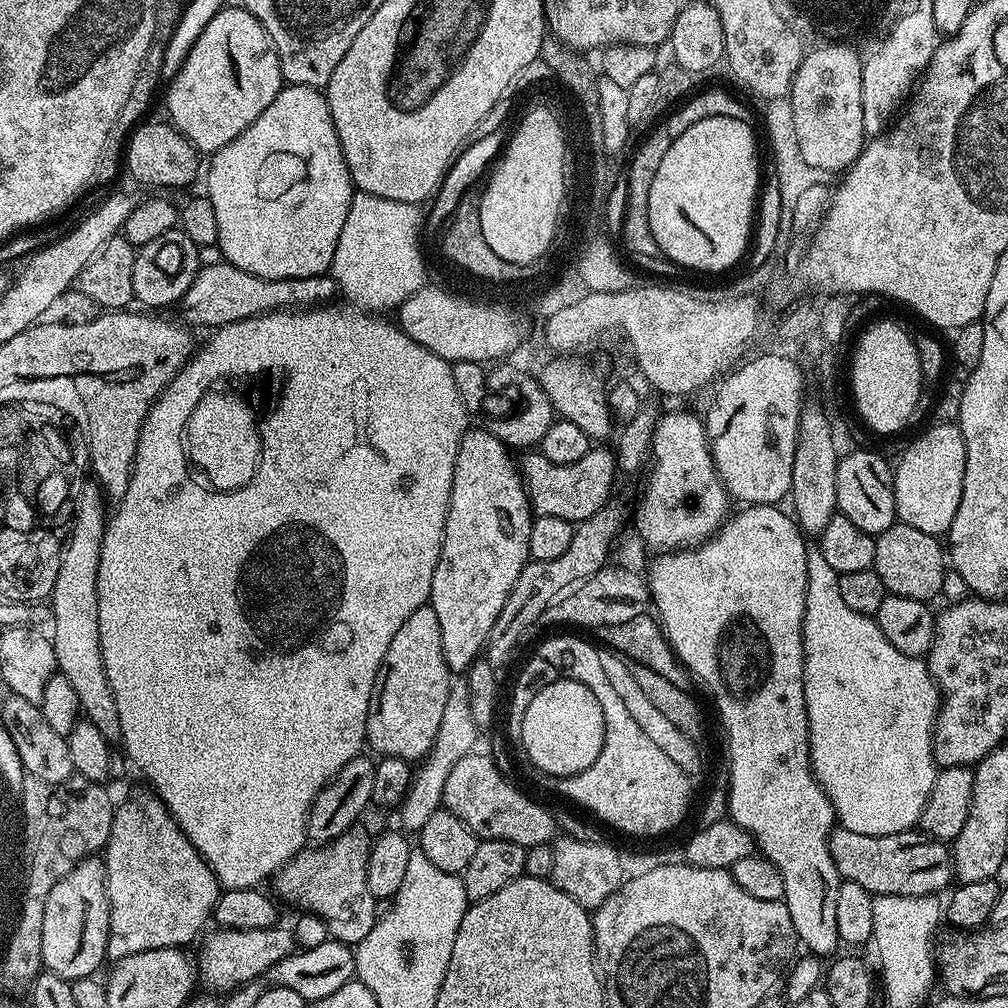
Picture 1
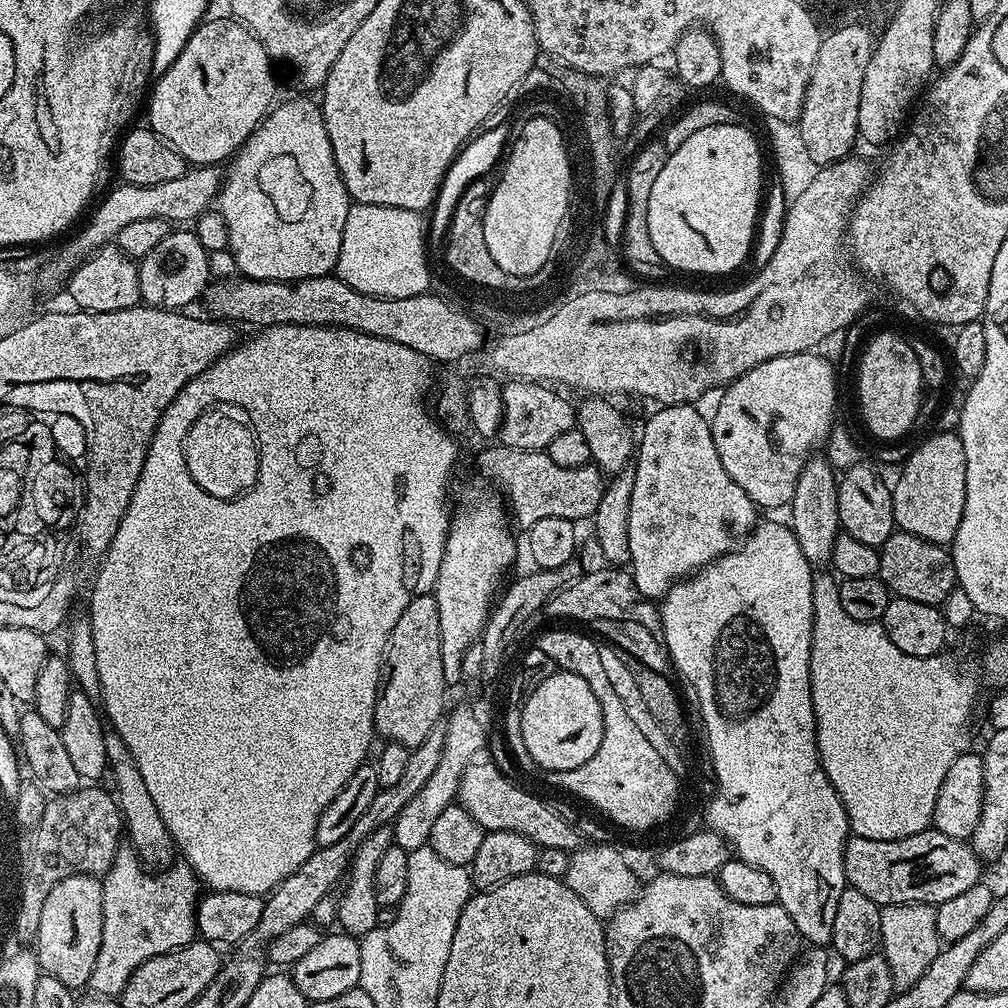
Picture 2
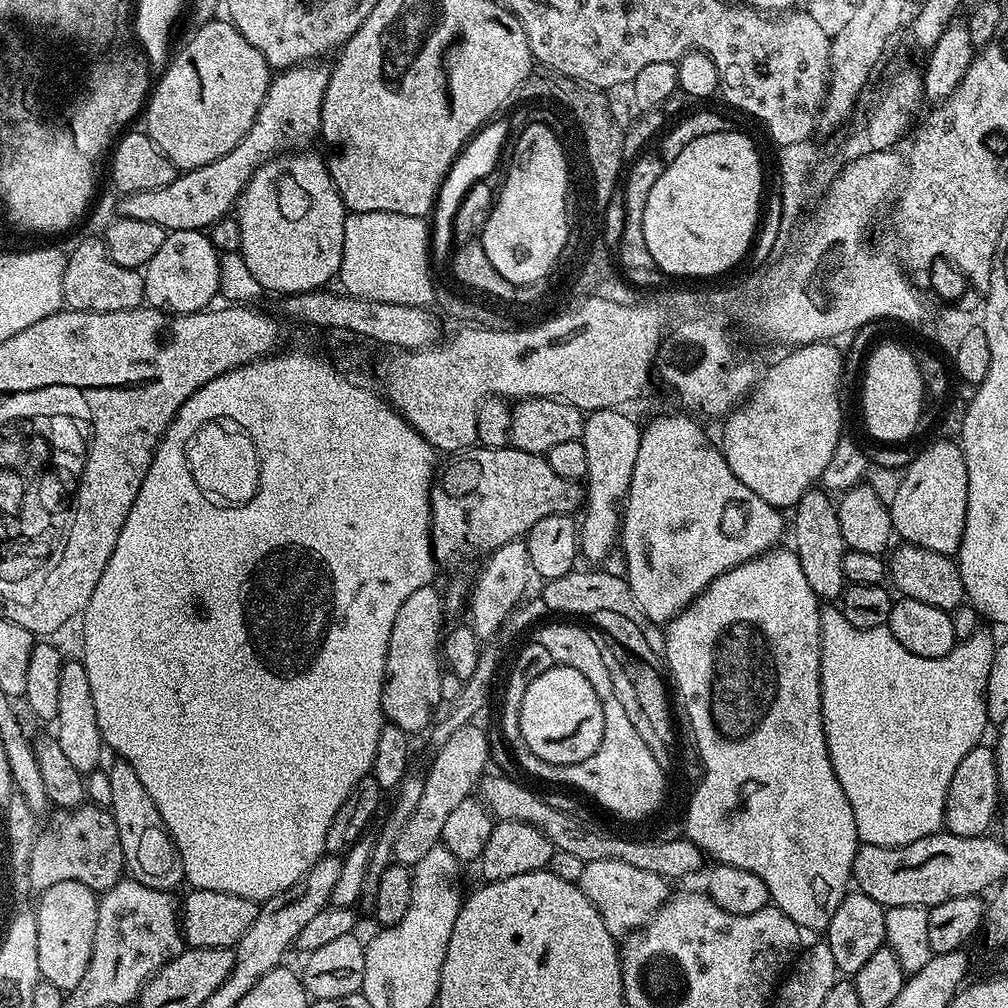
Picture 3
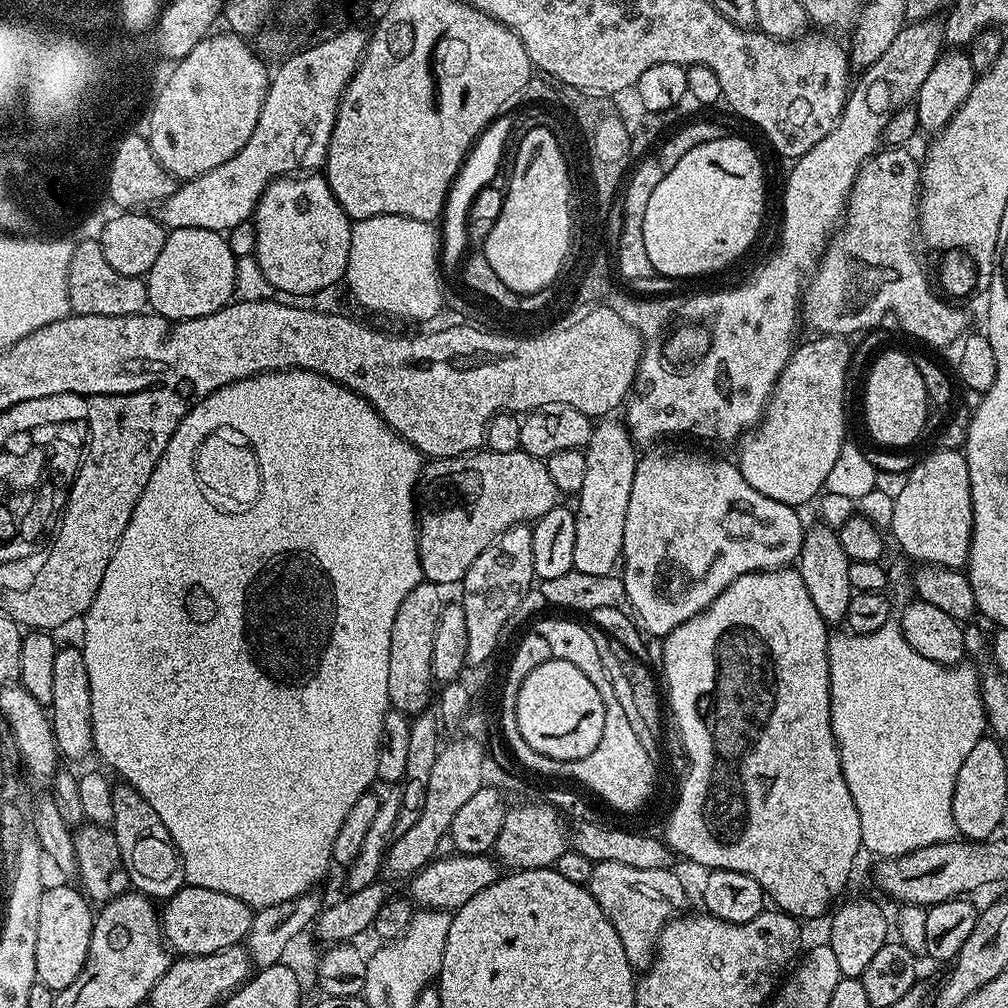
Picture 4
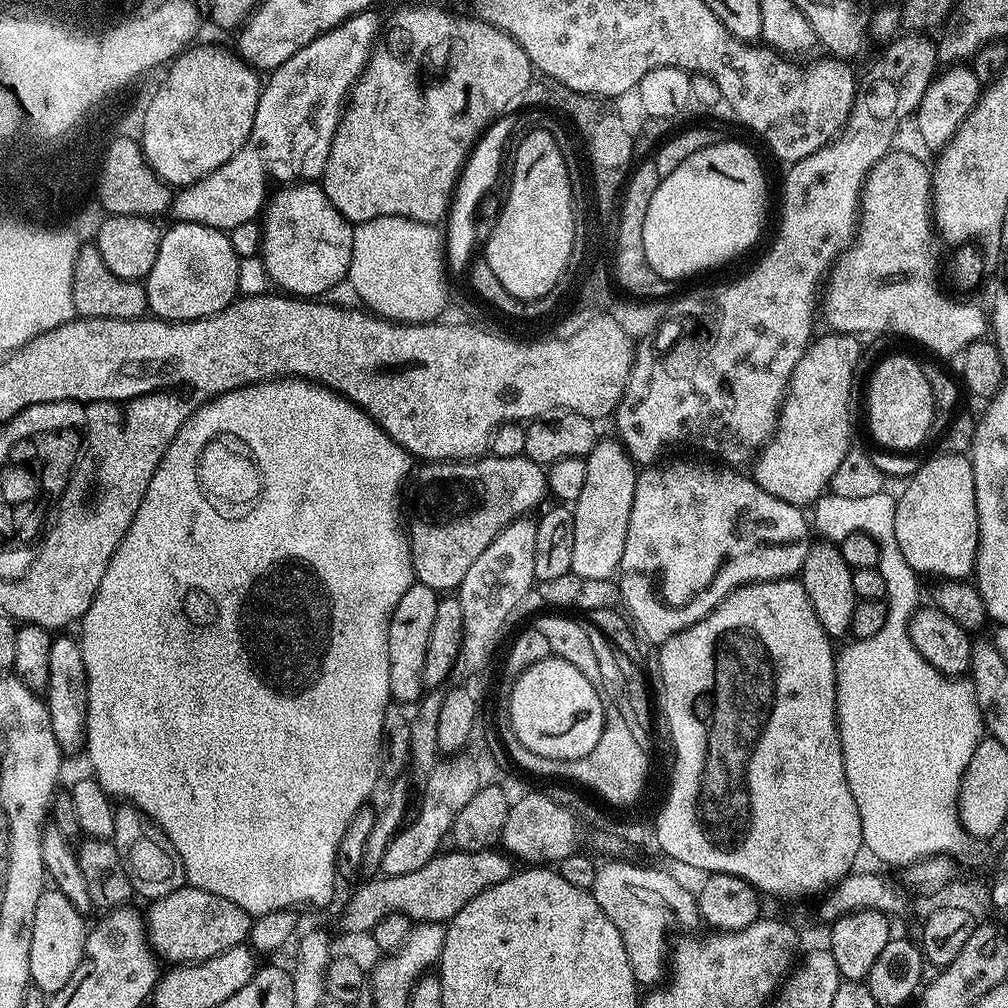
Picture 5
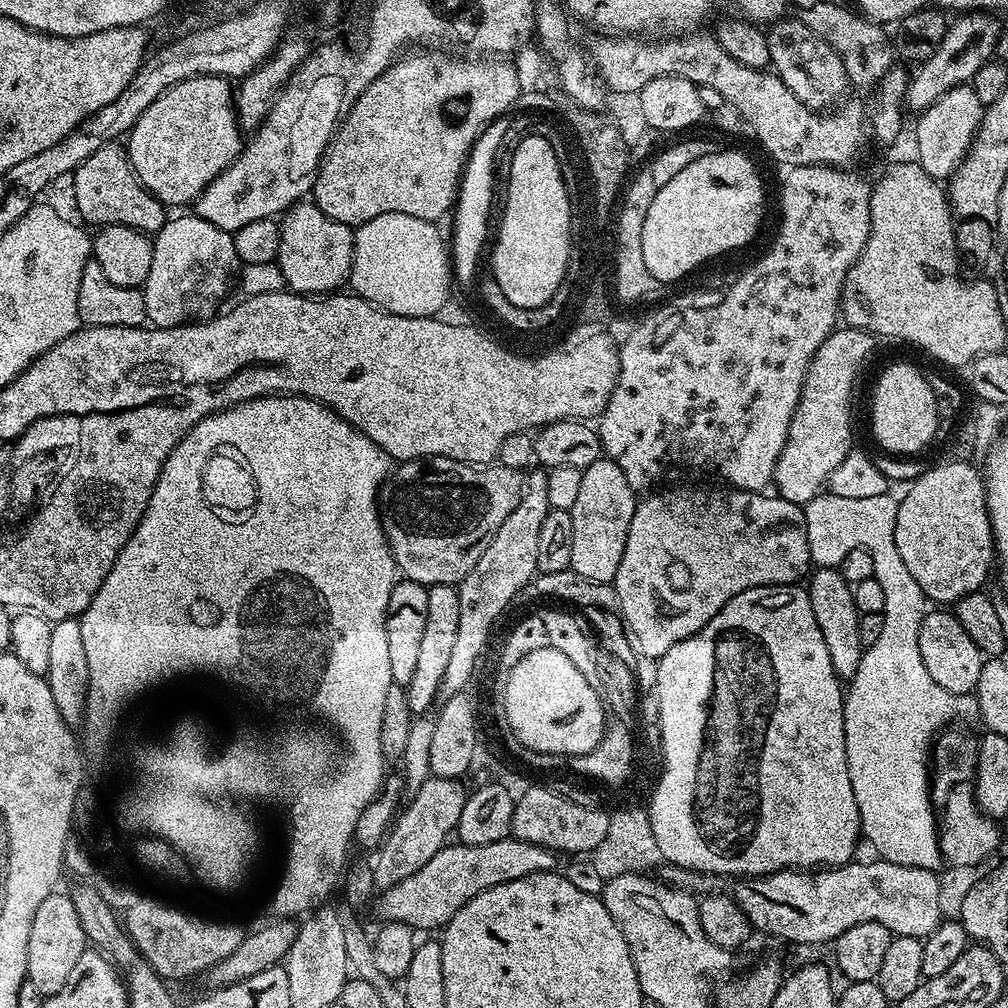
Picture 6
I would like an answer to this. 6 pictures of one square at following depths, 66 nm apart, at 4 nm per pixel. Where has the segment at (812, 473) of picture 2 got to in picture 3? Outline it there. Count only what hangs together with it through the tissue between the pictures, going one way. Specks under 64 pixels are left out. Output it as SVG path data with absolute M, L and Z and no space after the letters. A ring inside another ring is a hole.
M814 486L809 492L802 494L802 498L796 503L794 515L796 517L793 520L791 517L790 520L790 540L792 536L796 543L794 551L798 562L802 562L802 574L806 574L806 582L810 582L810 590L814 590L817 598L824 602L835 601L846 587L842 570L842 558L846 549L833 497Z

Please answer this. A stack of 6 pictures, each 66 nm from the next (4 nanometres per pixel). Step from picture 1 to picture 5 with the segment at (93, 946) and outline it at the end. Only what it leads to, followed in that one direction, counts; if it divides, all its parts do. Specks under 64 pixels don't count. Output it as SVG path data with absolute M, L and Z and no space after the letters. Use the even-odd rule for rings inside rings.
M45 890L38 898L38 910L34 910L34 928L30 934L30 974L31 984L38 986L45 994L62 990L78 962L84 957L84 944L88 941L89 929L84 928L85 917L66 898L66 894L55 890Z

